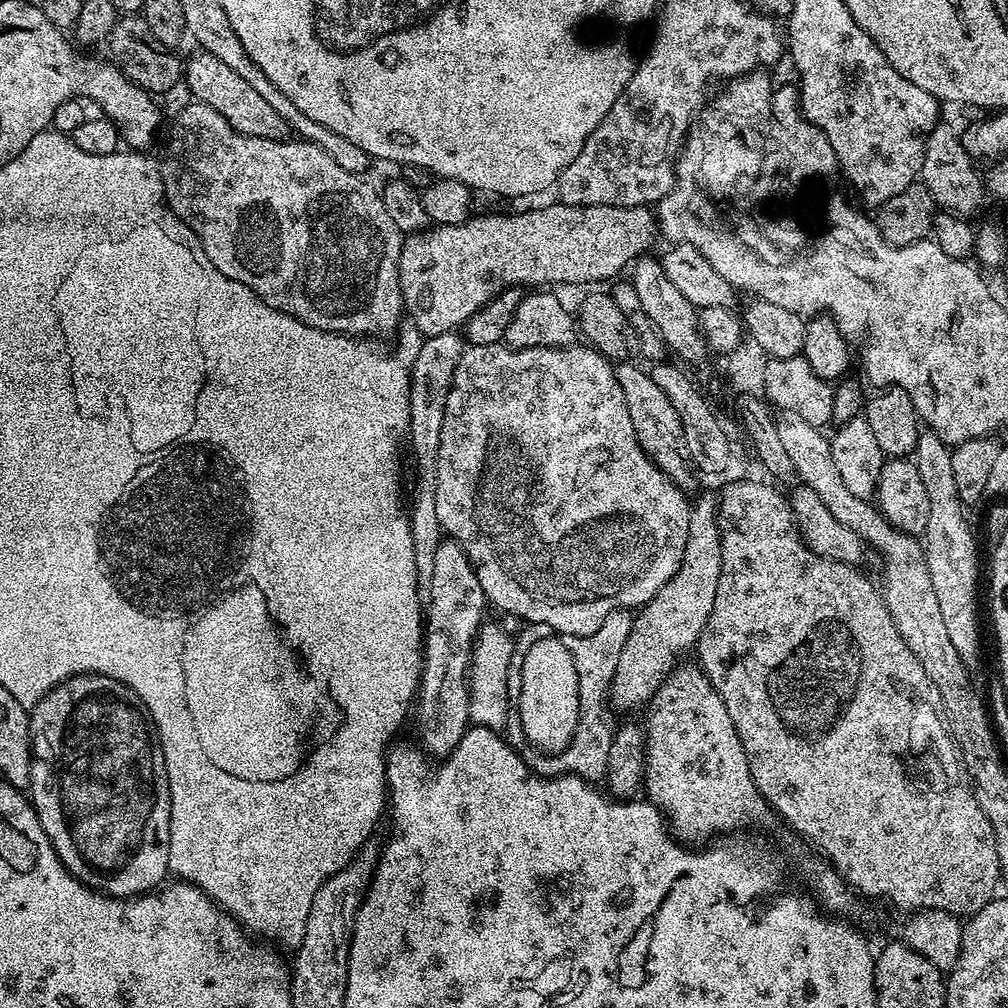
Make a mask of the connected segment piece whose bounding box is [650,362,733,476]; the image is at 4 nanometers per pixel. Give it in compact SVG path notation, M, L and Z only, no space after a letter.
M656 362L651 365L650 373L655 385L666 394L667 401L674 406L685 434L687 449L692 459L692 467L697 473L705 472L708 476L720 476L732 460L733 441L722 431L721 417L712 410L707 398L700 393L700 388L679 368L681 365Z

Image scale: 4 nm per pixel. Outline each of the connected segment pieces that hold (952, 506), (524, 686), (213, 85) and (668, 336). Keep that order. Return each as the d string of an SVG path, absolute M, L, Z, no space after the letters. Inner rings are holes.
M930 430L921 431L916 450L914 463L918 475L922 477L922 486L926 486L926 498L930 498L930 518L926 521L926 530L922 537L924 562L928 567L930 582L937 594L939 609L942 610L943 623L949 633L950 642L954 650L970 672L980 664L980 628L976 622L976 579L980 576L980 568L976 565L976 536L964 517L966 505L960 500L958 487L954 482L953 463L951 462L952 448L938 438Z
M553 634L542 638L540 642L524 652L518 684L520 684L518 685L518 706L524 706L524 710L518 710L518 714L522 724L526 724L524 733L530 734L536 744L545 749L561 748L565 740L568 740L572 726L578 726L580 695L576 663L559 635ZM544 706L550 708L550 724L554 734L552 742L544 742Z
M196 50L196 53L186 60L186 83L192 92L193 101L218 110L218 114L222 114L222 118L226 118L226 122L230 122L234 130L247 136L271 140L283 140L289 135L288 123L278 114L278 110L274 110L262 98L262 94L258 94L242 77L234 74L234 70L226 66L226 62L214 58L214 54Z
M644 254L631 265L631 272L630 282L638 294L638 299L642 301L642 310L646 310L646 318L654 322L669 353L673 357L681 356L676 358L681 361L689 360L692 364L698 363L704 355L709 355L709 346L705 343L704 335L700 331L699 311L676 289L674 282L670 282L670 278L664 273L663 263L657 257L655 260L652 254Z

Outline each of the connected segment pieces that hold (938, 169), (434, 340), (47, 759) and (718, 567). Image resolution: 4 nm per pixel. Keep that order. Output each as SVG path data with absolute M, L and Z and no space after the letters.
M937 123L926 138L919 179L926 186L926 190L930 190L930 194L943 211L968 218L979 206L980 199L986 196L986 184L981 173L979 176L972 169L974 160L964 148L961 133L955 132L950 125L944 123Z
M459 331L434 334L425 339L422 350L412 367L410 384L410 422L407 435L412 438L412 450L416 454L416 505L411 505L408 517L410 534L414 538L414 566L418 598L426 602L430 598L430 582L434 582L434 553L442 539L436 505L438 482L438 446L442 442L442 418L446 418L446 398L452 389L454 370L462 358L466 340Z
M82 672L79 676L70 676L57 684L44 699L39 700L30 710L30 739L35 759L39 763L41 760L45 768L44 784L36 782L31 785L32 806L36 809L46 834L52 839L52 845L58 858L68 867L69 872L89 888L95 888L97 892L103 892L105 896L131 898L159 889L169 875L170 782L166 778L166 762L162 754L156 724L152 720L148 708L142 702L142 698L138 698L136 691L125 686L121 680L115 680L97 672Z
M715 491L704 492L691 501L690 530L686 534L682 562L674 570L674 578L633 615L630 634L620 648L610 693L613 709L647 705L660 683L677 667L679 656L687 648L695 649L710 618L710 610L714 610L714 594L718 594L718 578L722 574L720 528L716 525L719 505Z

